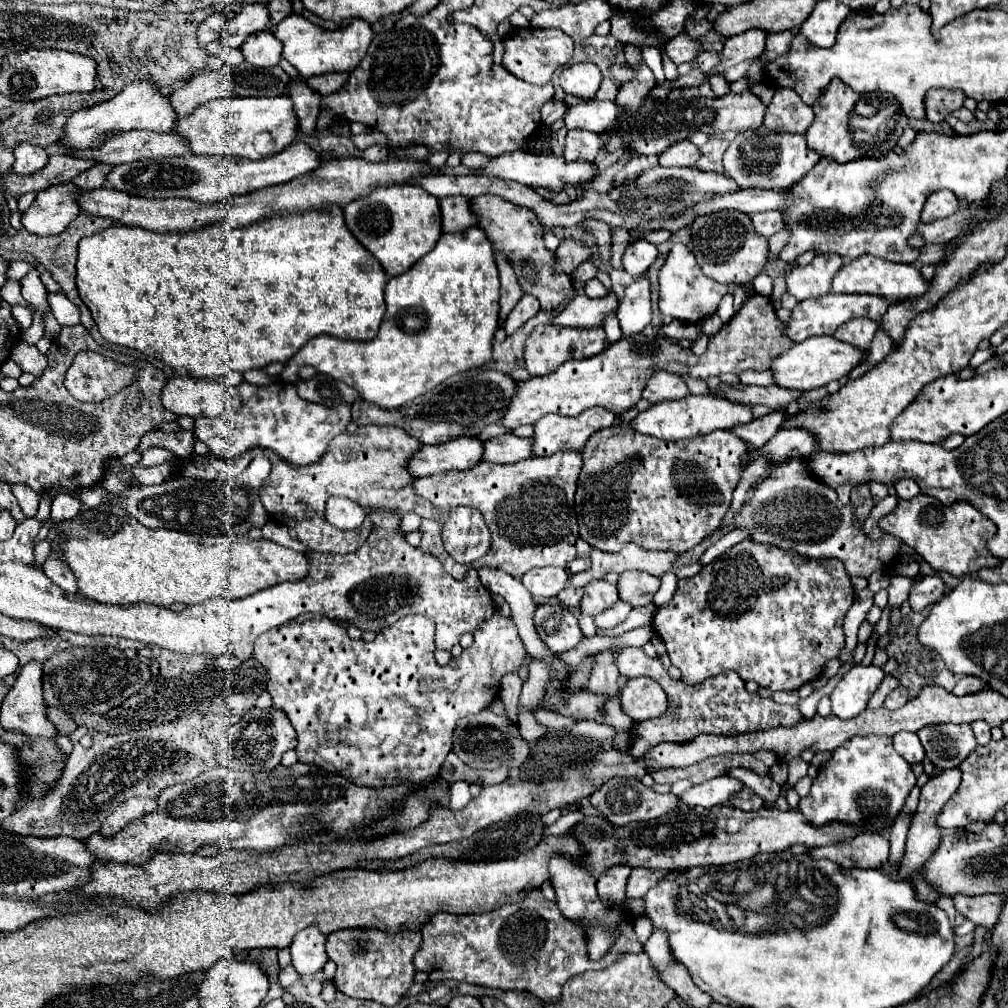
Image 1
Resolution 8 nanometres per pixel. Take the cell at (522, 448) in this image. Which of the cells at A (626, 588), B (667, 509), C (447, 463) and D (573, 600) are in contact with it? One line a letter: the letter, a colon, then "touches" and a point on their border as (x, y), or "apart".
A: apart
B: apart
C: touches (483, 449)
D: apart

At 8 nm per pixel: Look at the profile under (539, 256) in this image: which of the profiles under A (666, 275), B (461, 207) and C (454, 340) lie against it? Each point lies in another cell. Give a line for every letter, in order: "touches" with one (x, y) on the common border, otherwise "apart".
A: apart
B: touches (474, 212)
C: touches (487, 236)

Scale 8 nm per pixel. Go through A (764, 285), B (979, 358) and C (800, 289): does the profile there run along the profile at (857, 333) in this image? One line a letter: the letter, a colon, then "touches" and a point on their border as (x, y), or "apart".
A: apart
B: apart
C: apart

